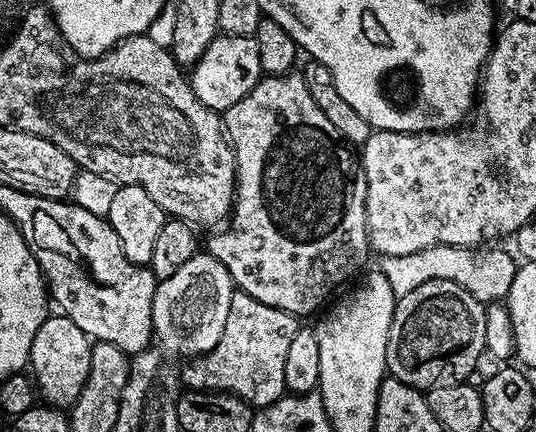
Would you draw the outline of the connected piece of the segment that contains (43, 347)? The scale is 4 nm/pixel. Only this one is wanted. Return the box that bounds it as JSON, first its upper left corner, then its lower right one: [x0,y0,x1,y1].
[29,316,92,408]

